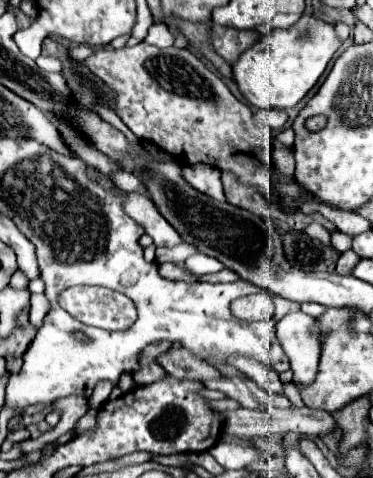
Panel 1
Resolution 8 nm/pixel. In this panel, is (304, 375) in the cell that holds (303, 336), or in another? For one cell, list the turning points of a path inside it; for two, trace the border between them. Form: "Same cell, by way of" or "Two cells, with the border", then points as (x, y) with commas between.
Same cell, by way of (303, 375)

